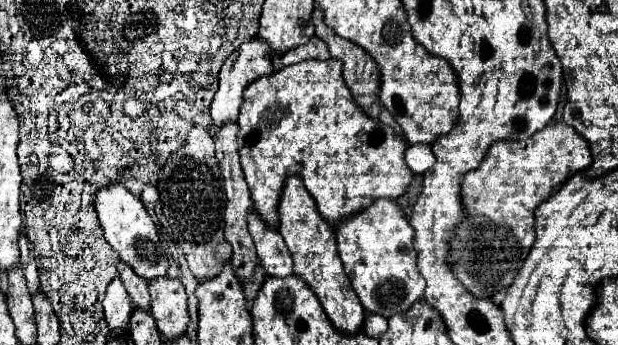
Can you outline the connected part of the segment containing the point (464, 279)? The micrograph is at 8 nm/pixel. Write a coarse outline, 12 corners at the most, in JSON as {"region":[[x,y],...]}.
{"region":[[565,122],[495,142],[461,182],[449,254],[471,294],[507,288],[535,208],[591,166]]}

